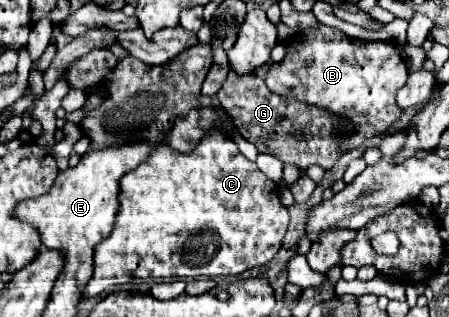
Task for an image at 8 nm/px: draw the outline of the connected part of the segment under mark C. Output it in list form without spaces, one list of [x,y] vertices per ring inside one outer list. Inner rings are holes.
[[[208,131],[208,133],[204,135],[204,139],[198,143],[198,147],[196,147],[190,155],[188,155],[188,153],[178,153],[176,149],[172,149],[172,147],[168,147],[168,145],[160,145],[160,147],[152,149],[150,155],[148,155],[148,159],[146,159],[144,163],[140,163],[134,171],[126,173],[126,175],[120,179],[120,195],[118,195],[118,203],[120,203],[120,207],[118,207],[118,213],[116,213],[116,219],[114,219],[114,229],[112,229],[112,233],[110,233],[104,241],[100,241],[100,243],[94,247],[94,277],[90,279],[90,283],[88,283],[88,287],[86,287],[86,295],[84,295],[84,299],[94,297],[94,295],[98,295],[98,293],[102,293],[102,291],[106,291],[106,289],[110,289],[110,287],[114,287],[114,285],[130,283],[132,279],[146,279],[146,277],[218,277],[218,275],[240,275],[240,273],[244,273],[244,271],[248,271],[248,269],[254,269],[254,267],[262,267],[262,265],[266,265],[266,263],[278,253],[278,249],[282,247],[282,239],[284,239],[284,233],[286,233],[286,229],[288,229],[288,209],[286,209],[284,205],[280,205],[278,187],[276,187],[276,185],[274,185],[264,173],[260,173],[260,169],[256,167],[256,163],[248,161],[248,159],[238,151],[236,143],[234,143],[228,135],[220,135],[220,131]]]

